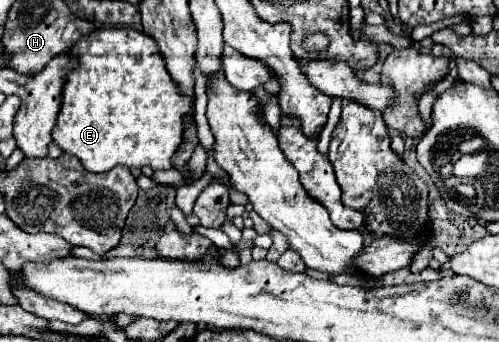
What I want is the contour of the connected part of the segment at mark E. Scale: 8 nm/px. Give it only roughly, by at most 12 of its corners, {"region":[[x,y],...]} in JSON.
{"region":[[153,37],[71,47],[53,141],[91,173],[173,169],[195,99]]}

